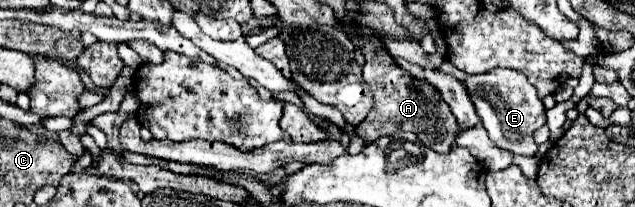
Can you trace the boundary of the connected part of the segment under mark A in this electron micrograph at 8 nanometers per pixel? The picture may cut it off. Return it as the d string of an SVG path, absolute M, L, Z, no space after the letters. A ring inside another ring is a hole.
M361 30L359 46L367 60L367 64L363 68L363 78L373 92L375 104L373 104L371 112L367 114L367 118L363 120L363 124L359 124L355 128L357 134L363 136L365 142L369 144L369 142L377 140L379 136L391 136L399 130L409 130L409 132L415 132L419 138L423 138L423 142L427 142L427 146L431 146L435 152L447 154L451 150L451 146L455 144L459 126L457 126L457 120L451 114L449 106L445 104L445 100L439 96L439 92L425 80L417 80L417 78L409 76L407 72L403 72L401 68L397 68L395 62L391 60L391 56L385 52L381 40L377 36L373 36L373 32Z

